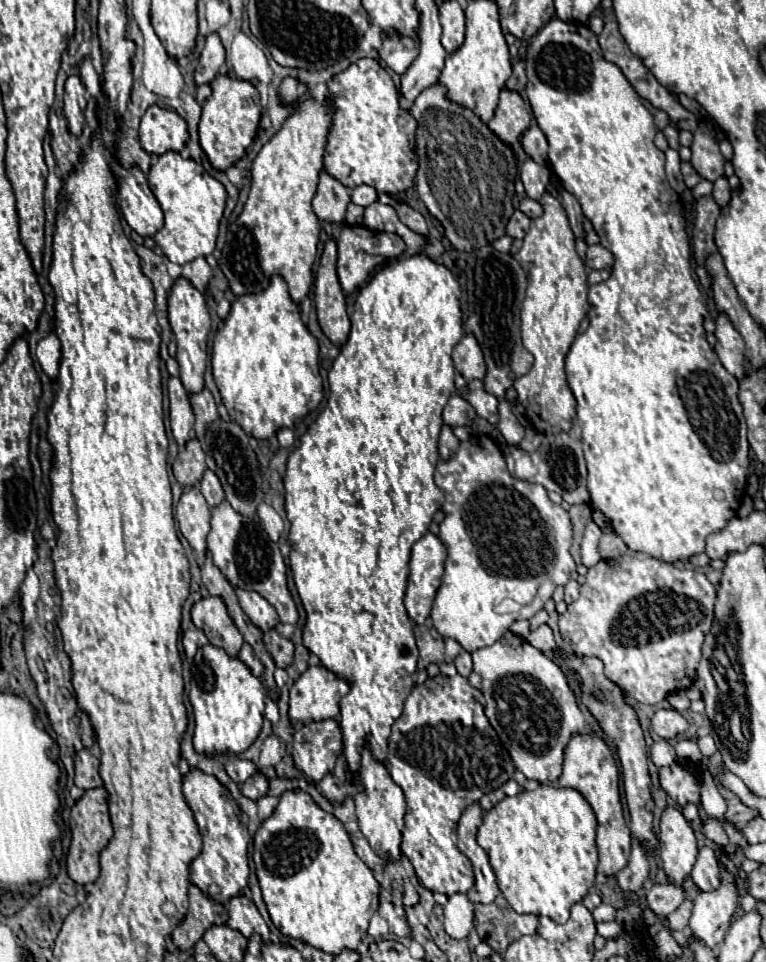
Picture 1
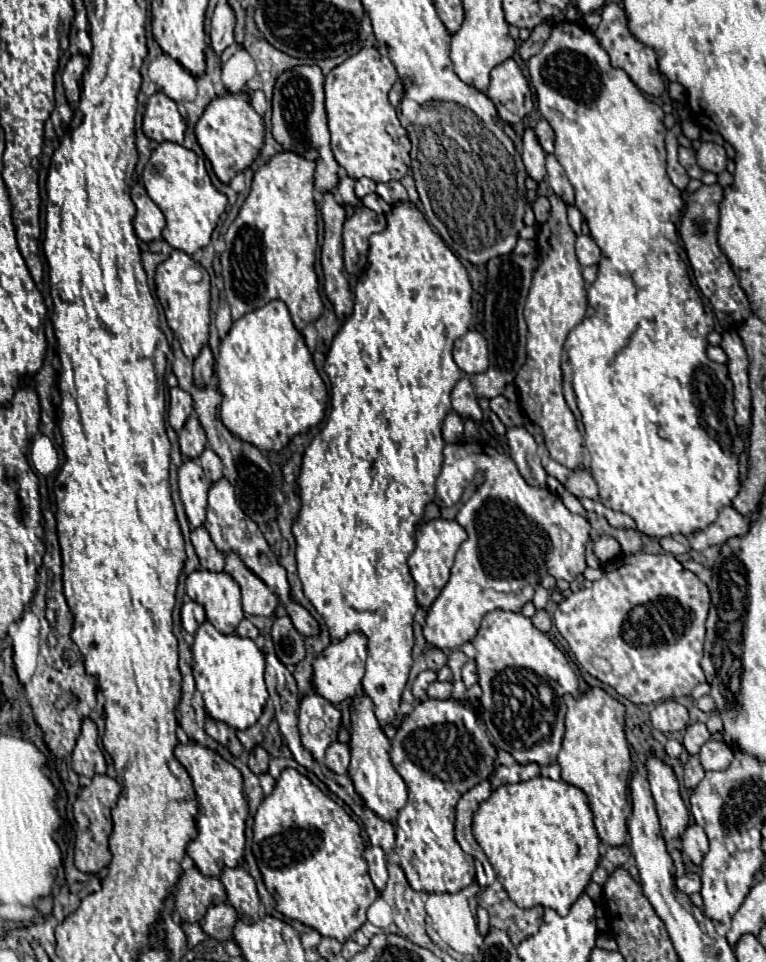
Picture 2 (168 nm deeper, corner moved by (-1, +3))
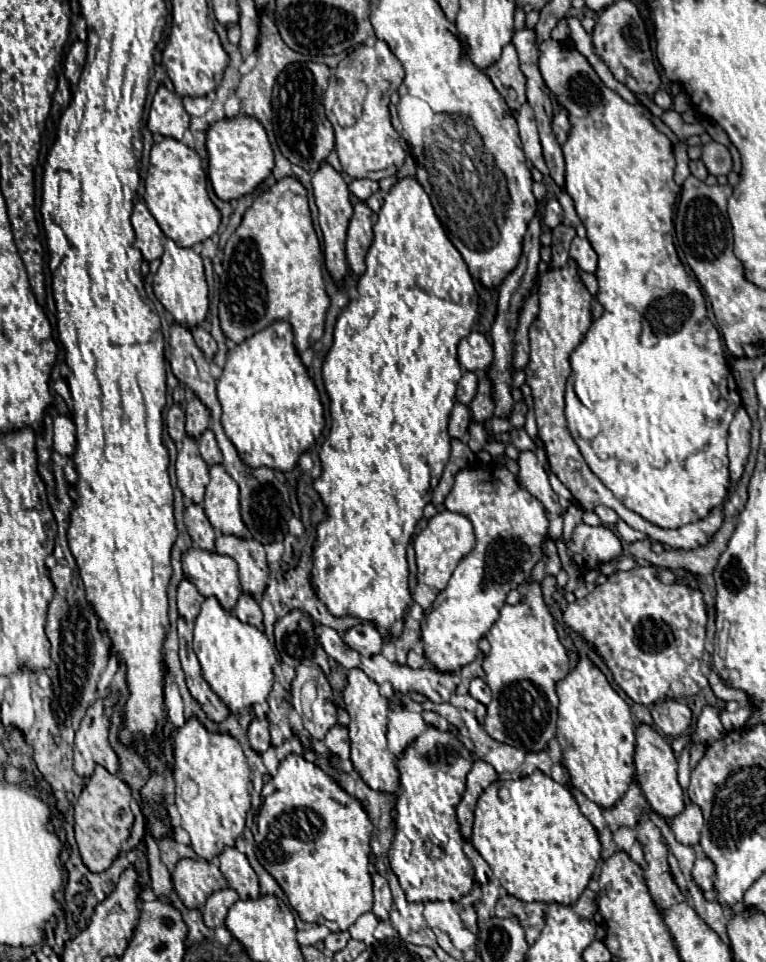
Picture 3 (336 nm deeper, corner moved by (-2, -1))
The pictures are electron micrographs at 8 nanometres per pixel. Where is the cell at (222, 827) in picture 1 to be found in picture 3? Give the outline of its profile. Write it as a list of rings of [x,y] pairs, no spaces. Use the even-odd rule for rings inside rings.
[[[189,717],[175,735],[175,781],[181,827],[191,835],[193,851],[201,859],[211,861],[227,845],[235,845],[235,839],[243,835],[245,815],[251,807],[251,769],[247,757],[233,735],[211,733],[197,717]],[[185,779],[193,779],[199,787],[197,797],[191,801],[181,797],[181,785]]]

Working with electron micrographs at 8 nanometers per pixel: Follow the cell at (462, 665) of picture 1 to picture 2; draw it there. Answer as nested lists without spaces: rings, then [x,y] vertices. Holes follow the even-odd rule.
[[[468,661],[462,667],[462,681],[464,681],[466,687],[472,687],[478,681],[478,673],[476,673],[476,663],[474,661]]]

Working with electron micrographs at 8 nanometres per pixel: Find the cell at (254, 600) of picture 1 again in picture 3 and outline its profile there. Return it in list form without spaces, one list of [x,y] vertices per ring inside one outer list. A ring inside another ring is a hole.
[[[217,533],[215,549],[217,553],[227,553],[229,557],[235,559],[239,567],[241,587],[255,597],[261,597],[269,581],[269,567],[267,567],[263,545],[259,545],[259,541],[255,539]]]

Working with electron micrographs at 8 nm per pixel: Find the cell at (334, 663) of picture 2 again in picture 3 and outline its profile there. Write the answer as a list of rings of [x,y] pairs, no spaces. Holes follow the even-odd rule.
[[[361,623],[351,627],[343,639],[351,649],[357,649],[361,655],[367,655],[367,657],[381,653],[383,649],[383,637],[379,635],[373,623]]]

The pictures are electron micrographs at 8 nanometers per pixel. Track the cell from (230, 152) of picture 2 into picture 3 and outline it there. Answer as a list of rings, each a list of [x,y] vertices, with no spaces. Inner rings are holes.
[[[255,117],[221,119],[213,123],[207,131],[207,151],[209,151],[209,179],[215,195],[221,201],[241,199],[253,193],[255,187],[271,175],[275,165],[267,133]]]

